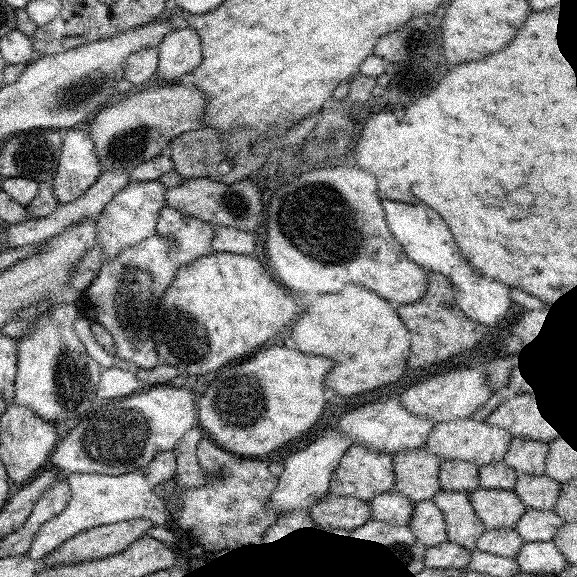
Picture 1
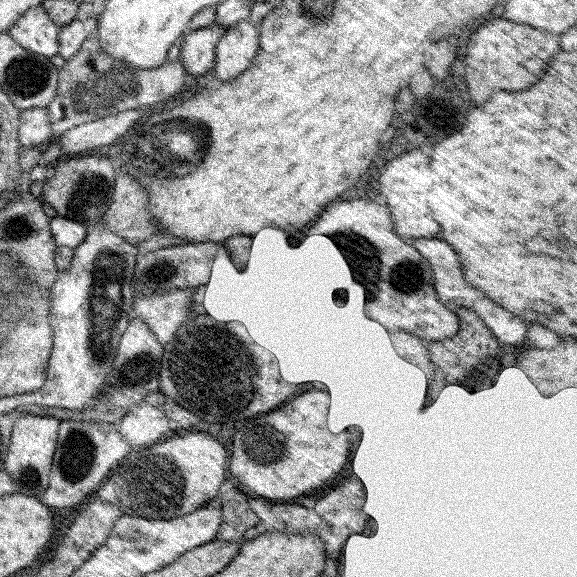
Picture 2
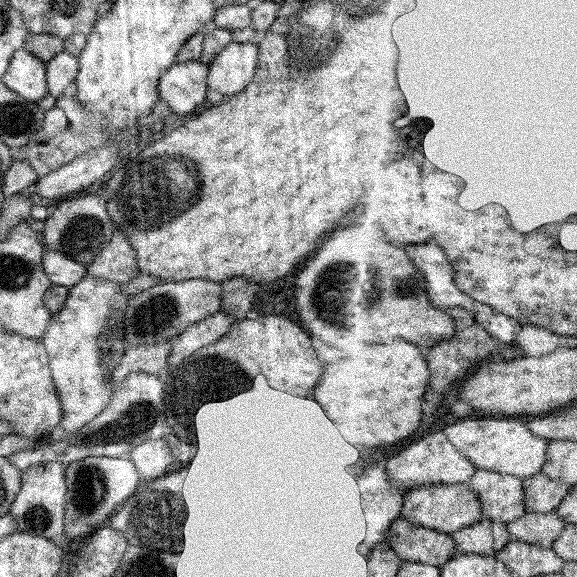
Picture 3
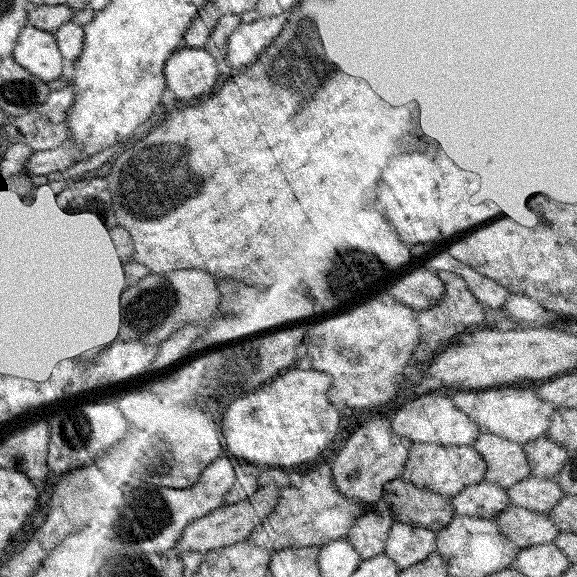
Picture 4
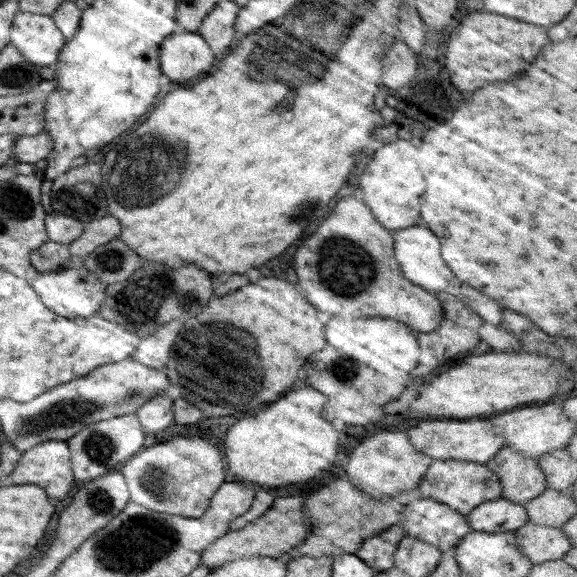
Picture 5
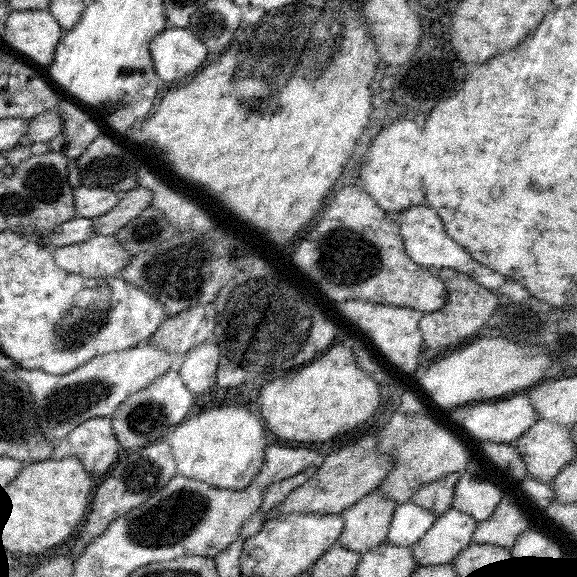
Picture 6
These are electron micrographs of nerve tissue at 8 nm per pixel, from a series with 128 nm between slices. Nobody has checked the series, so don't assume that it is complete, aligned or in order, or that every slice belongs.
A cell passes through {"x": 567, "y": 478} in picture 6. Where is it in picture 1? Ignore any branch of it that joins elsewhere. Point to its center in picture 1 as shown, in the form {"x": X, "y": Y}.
{"x": 463, "y": 529}

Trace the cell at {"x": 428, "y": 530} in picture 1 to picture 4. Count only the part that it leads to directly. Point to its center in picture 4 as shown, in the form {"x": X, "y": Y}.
{"x": 523, "y": 528}

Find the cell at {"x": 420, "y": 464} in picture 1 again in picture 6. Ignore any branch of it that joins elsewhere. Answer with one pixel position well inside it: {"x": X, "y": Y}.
{"x": 547, "y": 450}

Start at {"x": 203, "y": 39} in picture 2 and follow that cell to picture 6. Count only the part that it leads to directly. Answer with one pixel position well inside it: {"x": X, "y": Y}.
{"x": 175, "y": 52}

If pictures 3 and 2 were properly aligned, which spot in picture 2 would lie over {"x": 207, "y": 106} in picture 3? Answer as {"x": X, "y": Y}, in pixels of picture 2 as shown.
{"x": 217, "y": 72}

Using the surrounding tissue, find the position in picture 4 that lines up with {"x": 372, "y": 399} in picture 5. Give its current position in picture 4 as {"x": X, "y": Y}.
{"x": 368, "y": 376}

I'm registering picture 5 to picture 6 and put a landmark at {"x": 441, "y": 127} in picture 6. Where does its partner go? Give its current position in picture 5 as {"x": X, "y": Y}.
{"x": 434, "y": 147}

